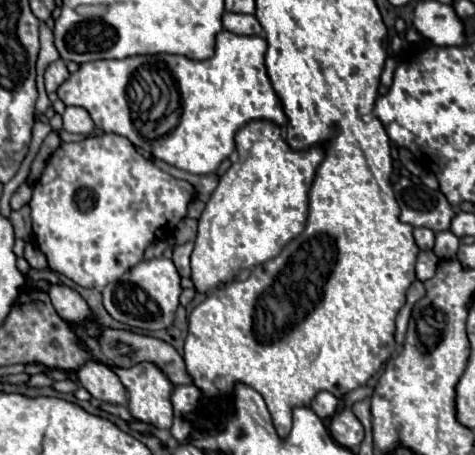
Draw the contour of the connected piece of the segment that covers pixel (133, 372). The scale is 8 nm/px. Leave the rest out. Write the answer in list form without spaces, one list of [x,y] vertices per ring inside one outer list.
[[[137,364],[135,368],[113,368],[129,394],[129,412],[135,420],[155,426],[171,428],[171,388],[173,384],[155,368],[155,364]]]

